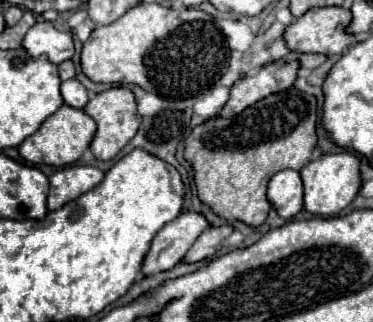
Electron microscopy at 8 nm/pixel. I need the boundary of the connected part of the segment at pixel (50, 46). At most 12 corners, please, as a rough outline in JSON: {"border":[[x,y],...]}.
{"border":[[50,21],[24,37],[32,57],[62,63],[74,55],[74,39]]}

